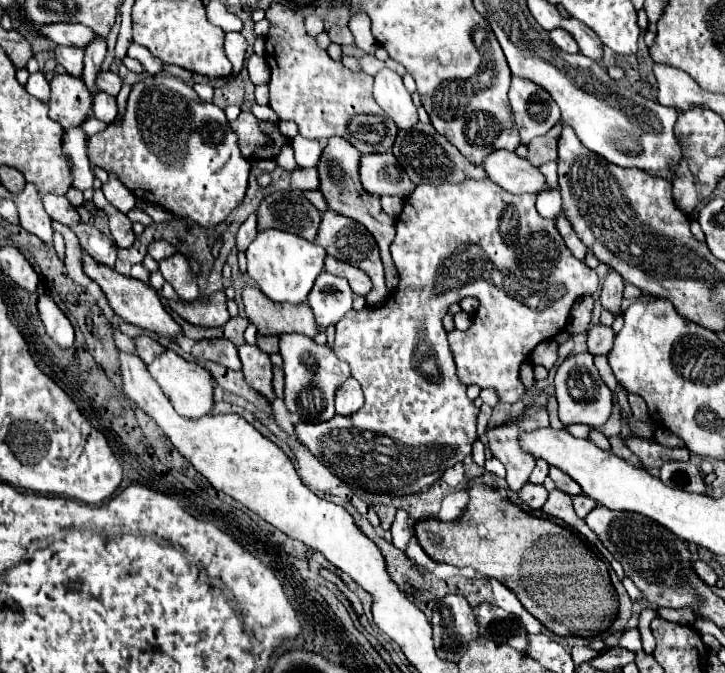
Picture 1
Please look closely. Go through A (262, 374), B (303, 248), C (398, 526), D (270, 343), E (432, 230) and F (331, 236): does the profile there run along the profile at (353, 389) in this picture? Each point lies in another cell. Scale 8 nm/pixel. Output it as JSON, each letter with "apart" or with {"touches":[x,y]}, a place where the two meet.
{"A":"apart","B":"apart","C":"apart","D":"apart","E":{"touches":[363,398]},"F":"apart"}

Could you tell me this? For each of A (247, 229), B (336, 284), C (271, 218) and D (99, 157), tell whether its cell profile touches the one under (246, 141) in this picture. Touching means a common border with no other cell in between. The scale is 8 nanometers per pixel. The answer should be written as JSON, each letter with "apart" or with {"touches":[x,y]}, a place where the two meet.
{"A":"apart","B":"apart","C":"apart","D":{"touches":[237,143]}}

